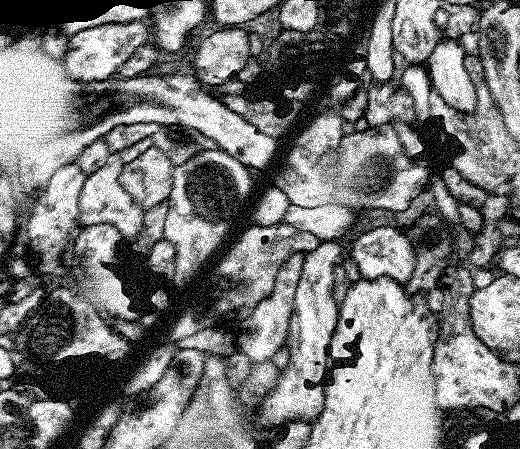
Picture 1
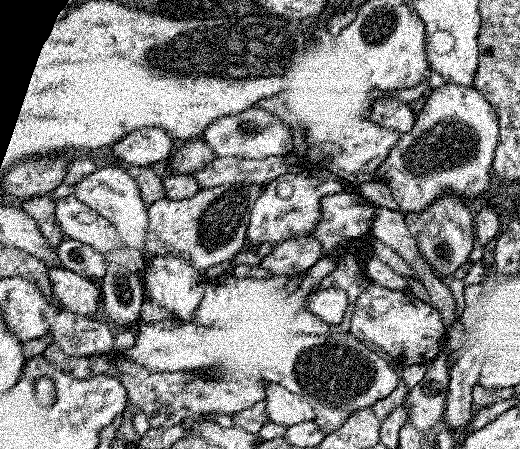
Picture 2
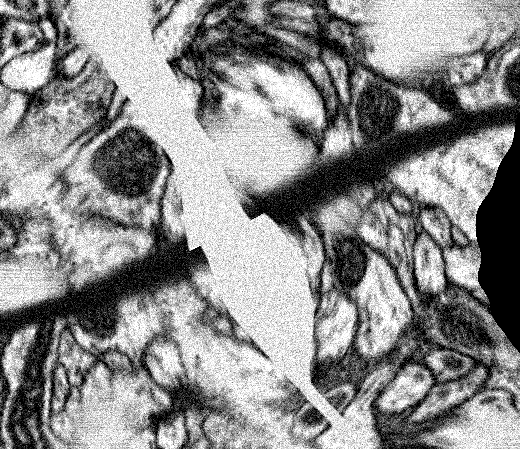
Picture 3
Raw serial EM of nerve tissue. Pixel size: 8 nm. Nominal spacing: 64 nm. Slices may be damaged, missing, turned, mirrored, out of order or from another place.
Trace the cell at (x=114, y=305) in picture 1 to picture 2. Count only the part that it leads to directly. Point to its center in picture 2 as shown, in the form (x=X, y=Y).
(x=287, y=407)

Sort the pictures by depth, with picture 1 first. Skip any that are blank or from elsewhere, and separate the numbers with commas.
1, 3, 2

